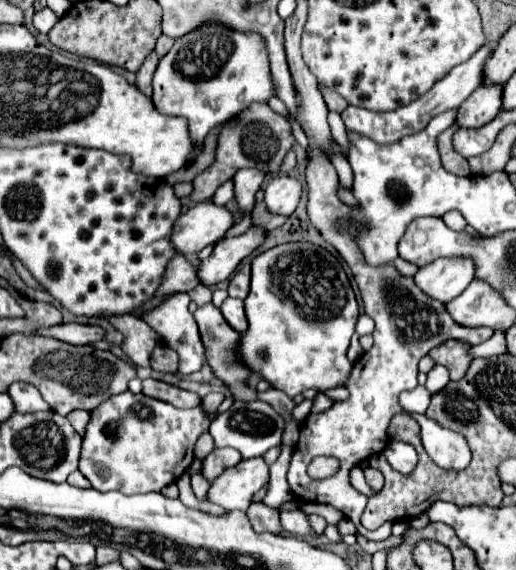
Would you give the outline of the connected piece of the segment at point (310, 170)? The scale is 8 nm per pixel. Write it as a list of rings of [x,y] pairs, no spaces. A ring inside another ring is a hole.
[[[308,146],[306,186],[308,186],[310,222],[320,230],[322,238],[340,252],[340,256],[350,266],[362,294],[364,312],[374,320],[376,328],[372,332],[374,346],[354,362],[350,380],[346,380],[344,384],[350,390],[350,398],[344,402],[336,402],[330,410],[322,414],[310,414],[302,422],[300,440],[294,448],[290,470],[288,470],[288,484],[296,498],[304,502],[330,504],[338,508],[340,512],[344,512],[344,516],[350,518],[356,524],[358,532],[364,534],[368,540],[386,540],[390,536],[392,522],[382,524],[378,530],[366,530],[362,526],[360,516],[366,508],[368,498],[350,486],[348,482],[350,468],[386,448],[388,422],[394,414],[402,412],[402,406],[398,404],[398,394],[402,390],[416,388],[418,362],[422,356],[426,356],[430,348],[450,338],[456,338],[468,344],[480,344],[492,336],[492,330],[490,328],[458,328],[458,324],[450,320],[450,314],[446,312],[444,304],[438,304],[436,300],[430,300],[428,296],[422,296],[422,292],[418,292],[412,278],[400,276],[392,264],[382,268],[370,268],[364,262],[358,246],[352,240],[352,232],[336,230],[336,220],[350,214],[350,208],[342,204],[340,198],[336,196],[336,188],[338,188],[336,168],[326,156],[322,156],[322,150],[312,146]],[[318,456],[336,458],[340,462],[338,472],[324,480],[310,478],[308,464]],[[340,496],[342,496],[342,502],[340,502]]]

